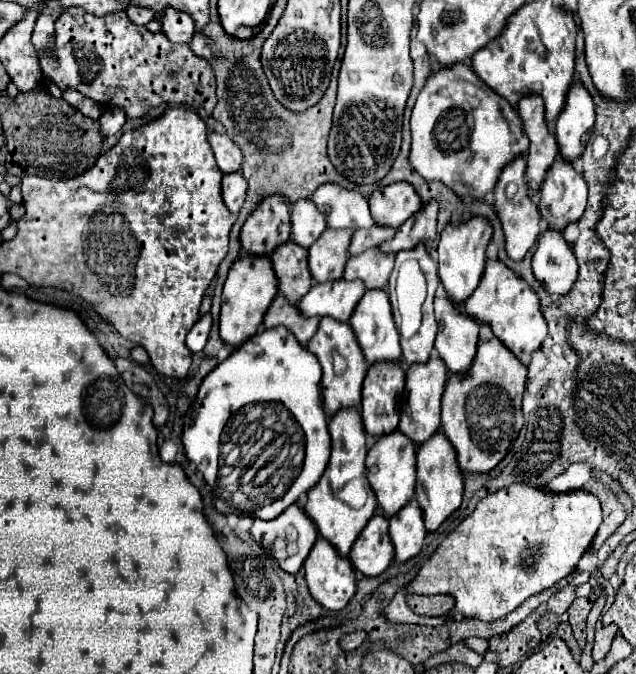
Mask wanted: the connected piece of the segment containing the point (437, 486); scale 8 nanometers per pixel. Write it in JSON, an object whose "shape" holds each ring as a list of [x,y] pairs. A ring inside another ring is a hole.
{"shape":[[[438,432],[438,436],[432,436],[432,440],[424,442],[418,448],[416,456],[416,502],[422,508],[424,514],[424,526],[428,532],[434,532],[462,502],[462,492],[464,492],[464,482],[462,482],[462,472],[456,468],[456,454],[452,444],[448,444],[448,438]]]}

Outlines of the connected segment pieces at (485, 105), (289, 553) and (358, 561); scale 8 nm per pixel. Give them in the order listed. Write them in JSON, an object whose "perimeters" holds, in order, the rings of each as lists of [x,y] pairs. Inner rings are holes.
{"perimeters":[[[[456,64],[456,68],[454,66],[442,68],[428,78],[426,86],[422,88],[414,104],[410,128],[412,128],[412,150],[410,150],[412,168],[424,180],[440,180],[460,198],[464,196],[472,196],[476,200],[484,198],[488,192],[494,190],[504,166],[528,152],[528,136],[522,130],[522,122],[516,108],[508,106],[508,102],[504,102],[494,90],[490,90],[466,64]]],[[[292,504],[284,514],[280,514],[274,520],[266,522],[266,520],[254,518],[250,534],[252,534],[252,538],[256,542],[260,542],[276,558],[278,566],[288,574],[296,574],[302,568],[306,556],[310,554],[310,550],[312,550],[312,546],[314,546],[314,542],[318,538],[316,526],[312,524],[312,520],[308,520],[308,516],[304,516],[304,512],[296,504]]],[[[382,514],[372,516],[358,540],[354,542],[350,556],[354,570],[368,578],[380,576],[394,560],[394,548],[388,536],[388,520]]]]}

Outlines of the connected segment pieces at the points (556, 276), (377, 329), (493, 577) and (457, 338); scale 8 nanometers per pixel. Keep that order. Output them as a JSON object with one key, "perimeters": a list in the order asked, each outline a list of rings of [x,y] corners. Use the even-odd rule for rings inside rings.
{"perimeters":[[[[546,230],[540,234],[532,258],[532,272],[550,296],[566,296],[572,290],[578,278],[578,264],[562,232]]],[[[368,290],[362,300],[358,302],[352,318],[350,318],[350,326],[356,334],[356,340],[362,348],[362,354],[366,358],[366,362],[372,366],[374,362],[398,362],[400,356],[400,336],[398,330],[394,326],[392,320],[392,308],[388,302],[388,294],[384,290]]],[[[512,484],[510,488],[488,494],[476,504],[476,510],[462,520],[462,524],[446,536],[446,540],[436,548],[436,552],[428,558],[428,562],[420,568],[418,576],[402,588],[390,606],[386,608],[386,618],[396,624],[424,624],[424,626],[440,626],[448,618],[476,618],[482,622],[494,622],[504,618],[508,612],[514,612],[526,598],[540,594],[552,588],[556,582],[574,572],[582,554],[590,548],[598,526],[602,524],[602,508],[600,500],[586,490],[570,490],[570,492],[548,492],[542,486],[528,484]],[[408,594],[450,594],[454,596],[454,608],[440,618],[420,616],[408,608]]],[[[436,298],[434,310],[438,322],[434,348],[438,356],[446,364],[448,372],[468,372],[476,356],[478,324],[470,316],[466,316],[458,306],[454,306],[448,298]]]]}

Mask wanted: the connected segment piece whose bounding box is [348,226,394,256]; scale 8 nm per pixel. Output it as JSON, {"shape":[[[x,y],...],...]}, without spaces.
{"shape":[[[372,226],[368,230],[356,230],[352,234],[352,242],[348,246],[350,256],[356,256],[368,248],[376,248],[386,240],[392,240],[394,230],[392,228],[380,228],[380,226]]]}

